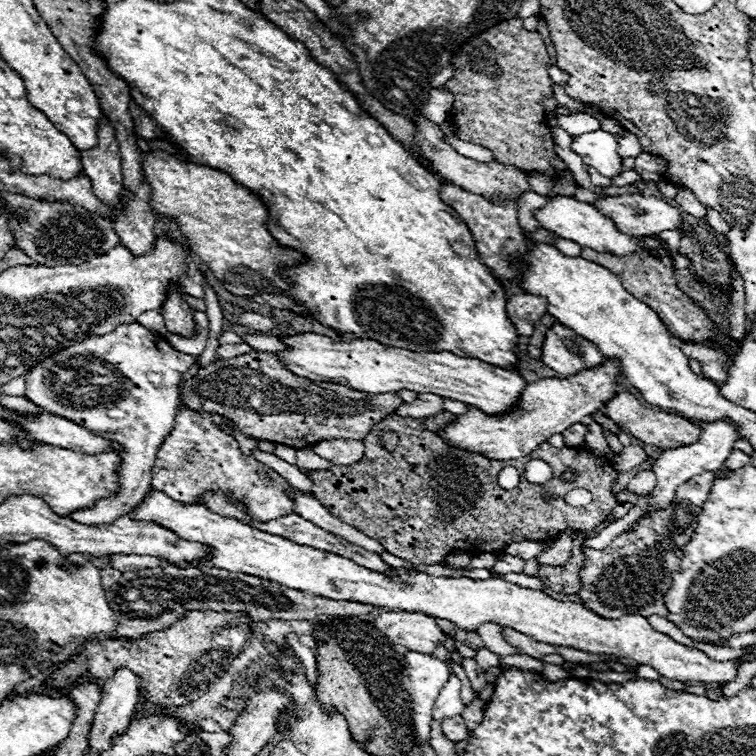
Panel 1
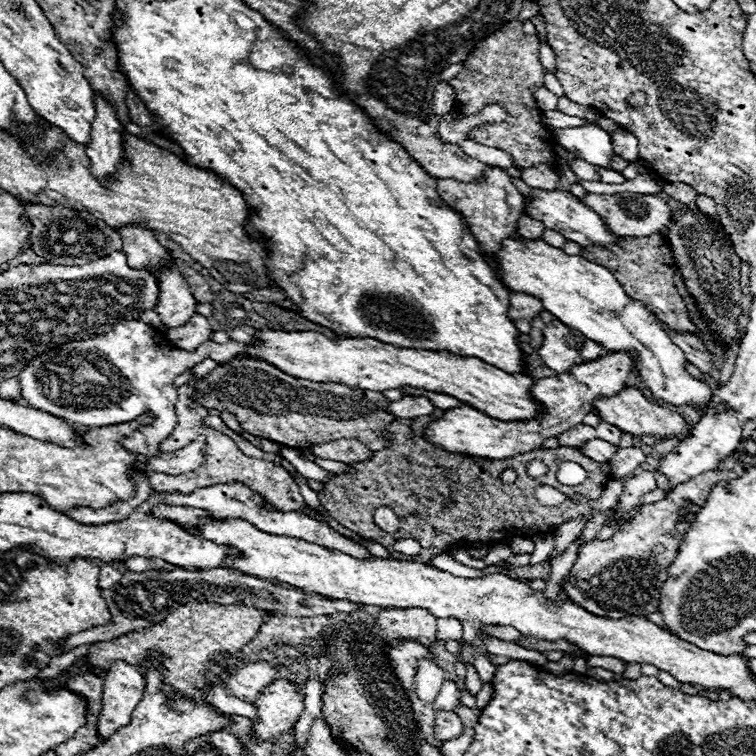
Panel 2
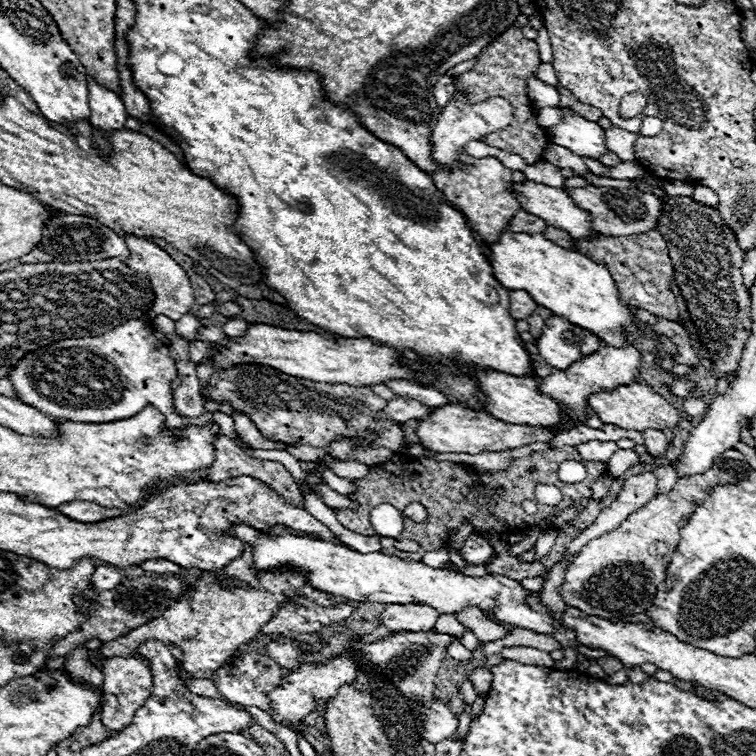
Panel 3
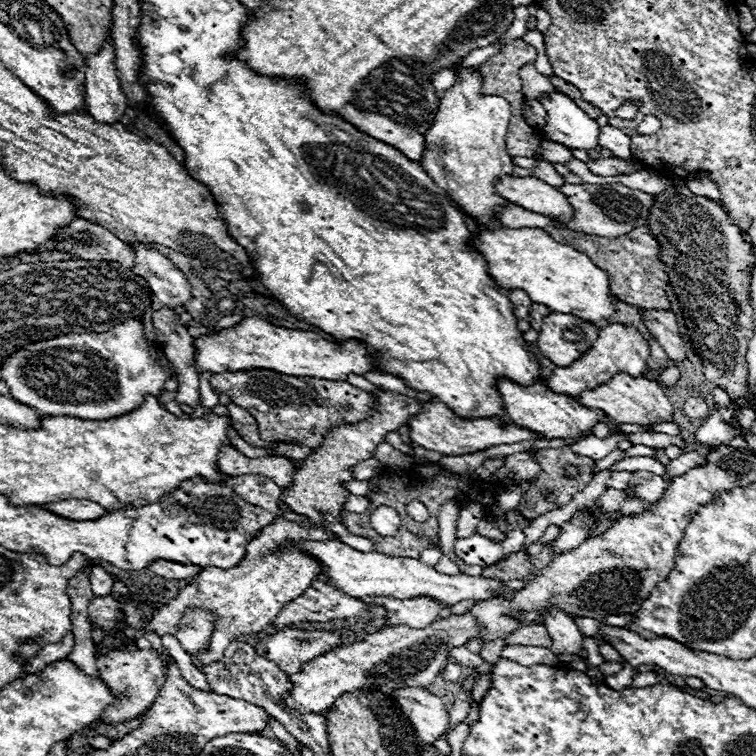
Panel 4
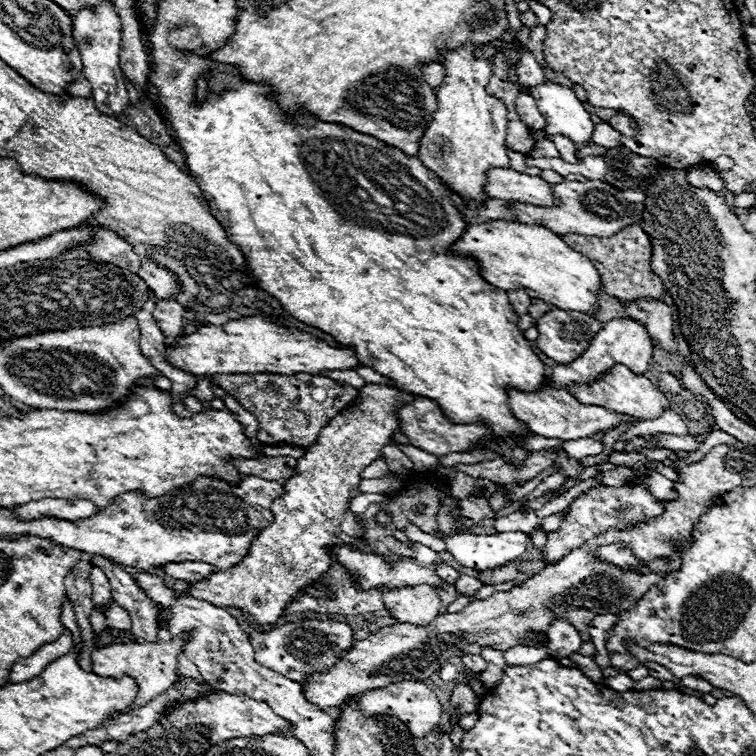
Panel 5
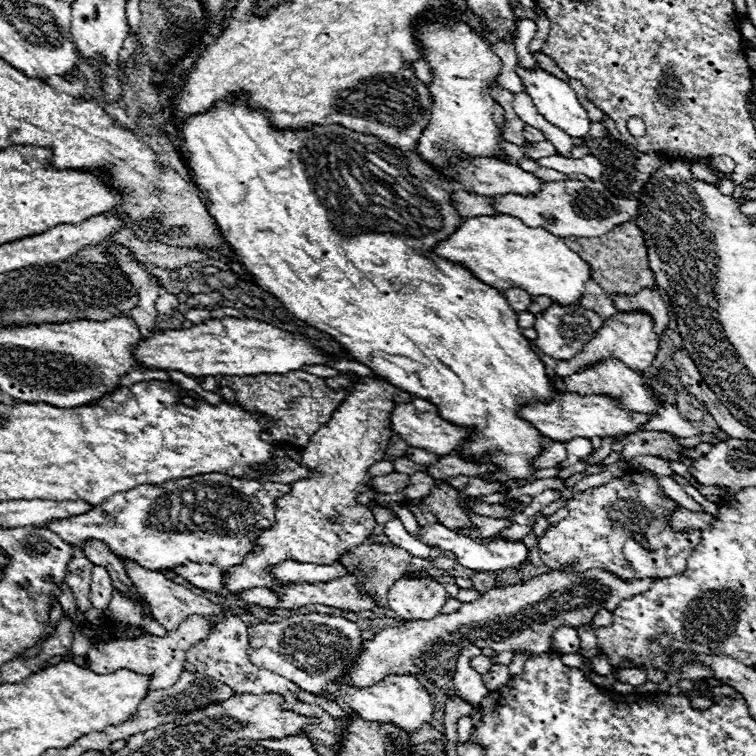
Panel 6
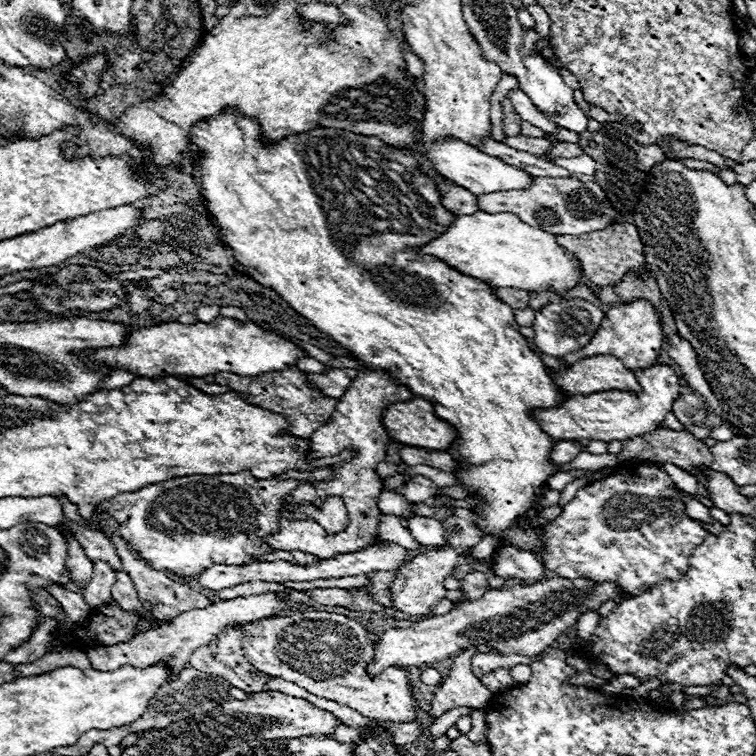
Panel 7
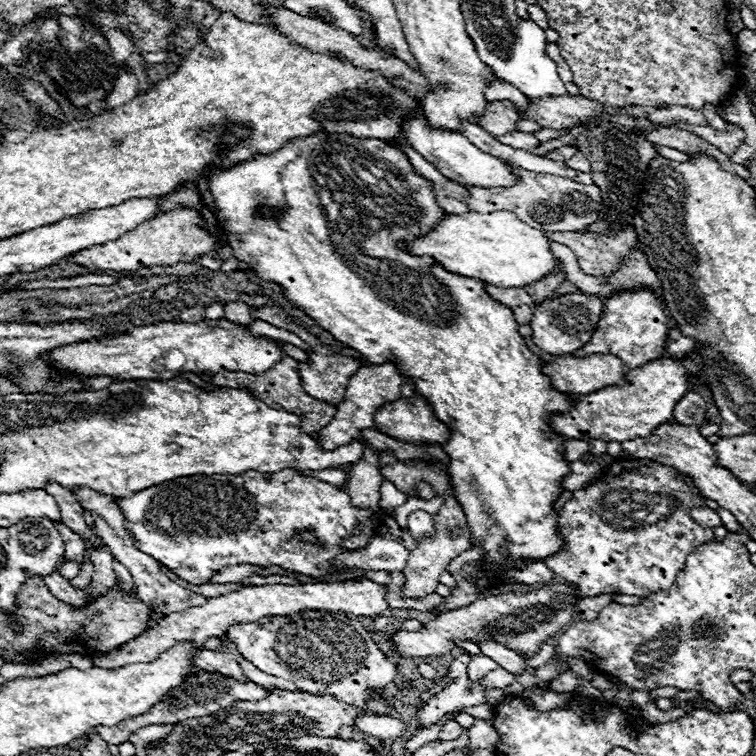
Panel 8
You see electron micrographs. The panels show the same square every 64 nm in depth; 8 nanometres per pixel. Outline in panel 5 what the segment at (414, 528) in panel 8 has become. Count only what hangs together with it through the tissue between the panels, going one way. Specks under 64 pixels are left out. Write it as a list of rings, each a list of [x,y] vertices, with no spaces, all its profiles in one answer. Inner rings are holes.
[[[502,532],[496,536],[456,534],[444,542],[446,552],[450,552],[462,566],[482,572],[522,558],[526,554],[528,536],[522,532]]]

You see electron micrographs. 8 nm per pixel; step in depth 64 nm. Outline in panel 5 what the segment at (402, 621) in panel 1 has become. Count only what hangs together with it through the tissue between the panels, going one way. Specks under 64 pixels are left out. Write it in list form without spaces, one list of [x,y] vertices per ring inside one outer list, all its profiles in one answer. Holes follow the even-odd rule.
[[[432,586],[388,590],[382,598],[396,622],[426,626],[438,616],[440,610],[440,596]]]

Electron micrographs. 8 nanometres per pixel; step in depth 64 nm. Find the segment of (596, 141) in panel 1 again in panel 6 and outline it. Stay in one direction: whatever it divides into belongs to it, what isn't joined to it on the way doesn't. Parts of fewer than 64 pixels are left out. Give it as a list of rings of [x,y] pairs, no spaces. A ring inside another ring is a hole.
[[[518,66],[516,72],[518,72],[518,76],[520,76],[522,82],[524,82],[524,92],[532,98],[536,110],[538,110],[550,124],[554,124],[556,128],[564,130],[564,132],[566,132],[568,136],[572,136],[572,138],[584,138],[584,136],[590,132],[588,112],[582,108],[582,104],[578,102],[576,94],[574,94],[574,90],[572,90],[566,82],[562,82],[562,80],[558,80],[558,78],[554,78],[554,76],[550,76],[550,74],[546,74],[542,68],[538,68],[536,72],[526,72],[526,70],[522,70],[522,68]]]

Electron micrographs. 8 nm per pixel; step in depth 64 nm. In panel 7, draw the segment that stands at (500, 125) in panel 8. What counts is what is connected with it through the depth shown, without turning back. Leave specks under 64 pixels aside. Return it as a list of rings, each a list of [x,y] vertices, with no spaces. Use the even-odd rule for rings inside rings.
[[[506,96],[506,100],[502,100],[502,106],[504,106],[504,134],[506,136],[520,136],[520,116],[512,110],[512,104],[510,104],[510,98]]]

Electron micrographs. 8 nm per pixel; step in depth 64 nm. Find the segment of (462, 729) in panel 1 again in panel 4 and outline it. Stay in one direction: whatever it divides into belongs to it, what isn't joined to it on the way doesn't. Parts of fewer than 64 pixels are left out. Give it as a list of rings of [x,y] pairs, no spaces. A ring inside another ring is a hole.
[[[402,688],[392,690],[392,700],[414,724],[418,736],[426,744],[434,744],[444,736],[450,724],[450,714],[444,702],[422,688]]]

